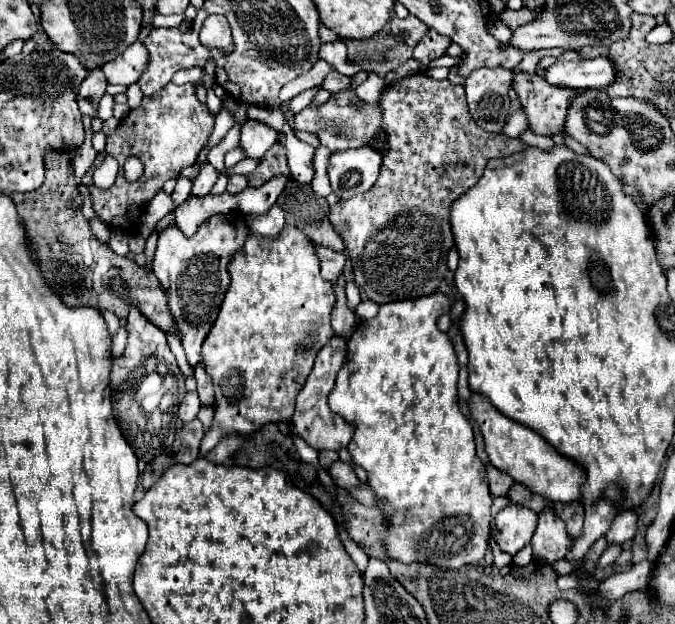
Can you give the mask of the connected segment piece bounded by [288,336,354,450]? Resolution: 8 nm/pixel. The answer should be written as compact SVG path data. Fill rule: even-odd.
M334 336L318 352L316 364L314 364L310 376L306 378L306 384L296 394L296 408L294 408L294 414L290 418L288 430L290 430L292 436L300 436L314 450L340 450L340 448L346 448L348 442L350 442L350 434L354 434L354 428L350 428L350 424L346 424L342 420L342 416L330 412L330 408L328 408L328 394L334 388L336 374L338 374L338 370L342 368L344 362L346 362L346 340Z

